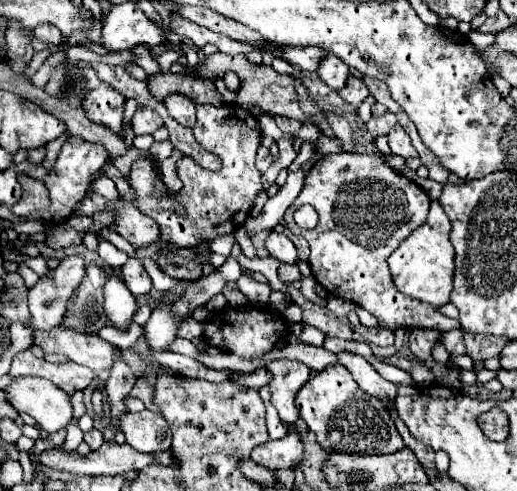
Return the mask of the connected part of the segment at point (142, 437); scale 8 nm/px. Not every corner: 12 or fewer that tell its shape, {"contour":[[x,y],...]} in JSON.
{"contour":[[151,410],[123,414],[119,426],[139,452],[171,446],[167,420]]}

